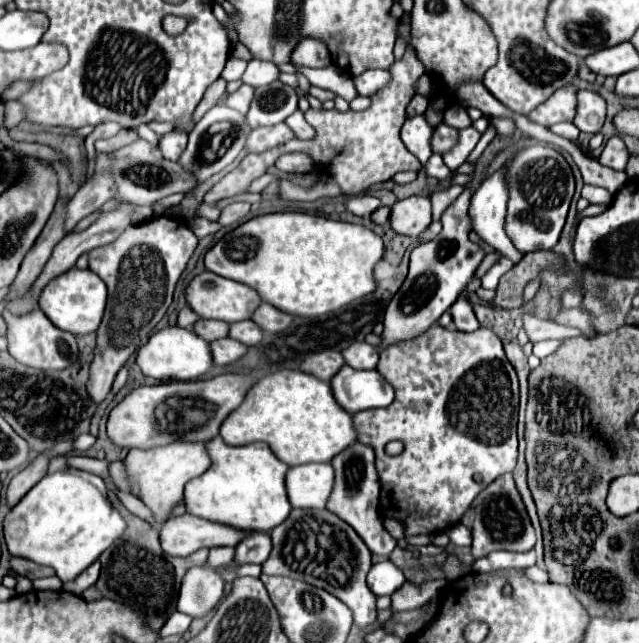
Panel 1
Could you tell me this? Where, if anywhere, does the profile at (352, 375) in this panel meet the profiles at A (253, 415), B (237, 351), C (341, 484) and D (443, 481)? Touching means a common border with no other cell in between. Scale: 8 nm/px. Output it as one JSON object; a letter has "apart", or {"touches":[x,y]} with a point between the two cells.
{"A":{"touches":[337,400]},"B":"apart","C":"apart","D":{"touches":[388,404]}}

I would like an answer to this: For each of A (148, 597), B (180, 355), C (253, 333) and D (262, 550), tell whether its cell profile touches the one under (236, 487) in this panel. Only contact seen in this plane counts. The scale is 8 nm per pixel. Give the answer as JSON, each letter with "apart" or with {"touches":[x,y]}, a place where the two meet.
{"A":"apart","B":"apart","C":"apart","D":{"touches":[259,531]}}

